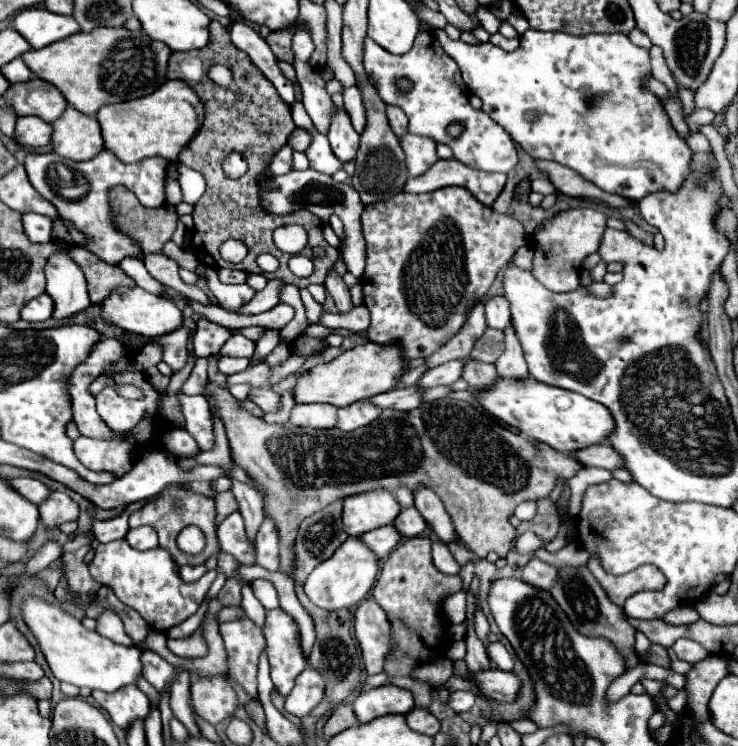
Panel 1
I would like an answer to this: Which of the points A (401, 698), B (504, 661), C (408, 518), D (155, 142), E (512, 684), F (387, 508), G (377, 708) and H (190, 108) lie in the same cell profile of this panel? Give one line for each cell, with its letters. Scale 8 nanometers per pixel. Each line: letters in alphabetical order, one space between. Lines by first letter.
A G
B
C
D H
E
F

